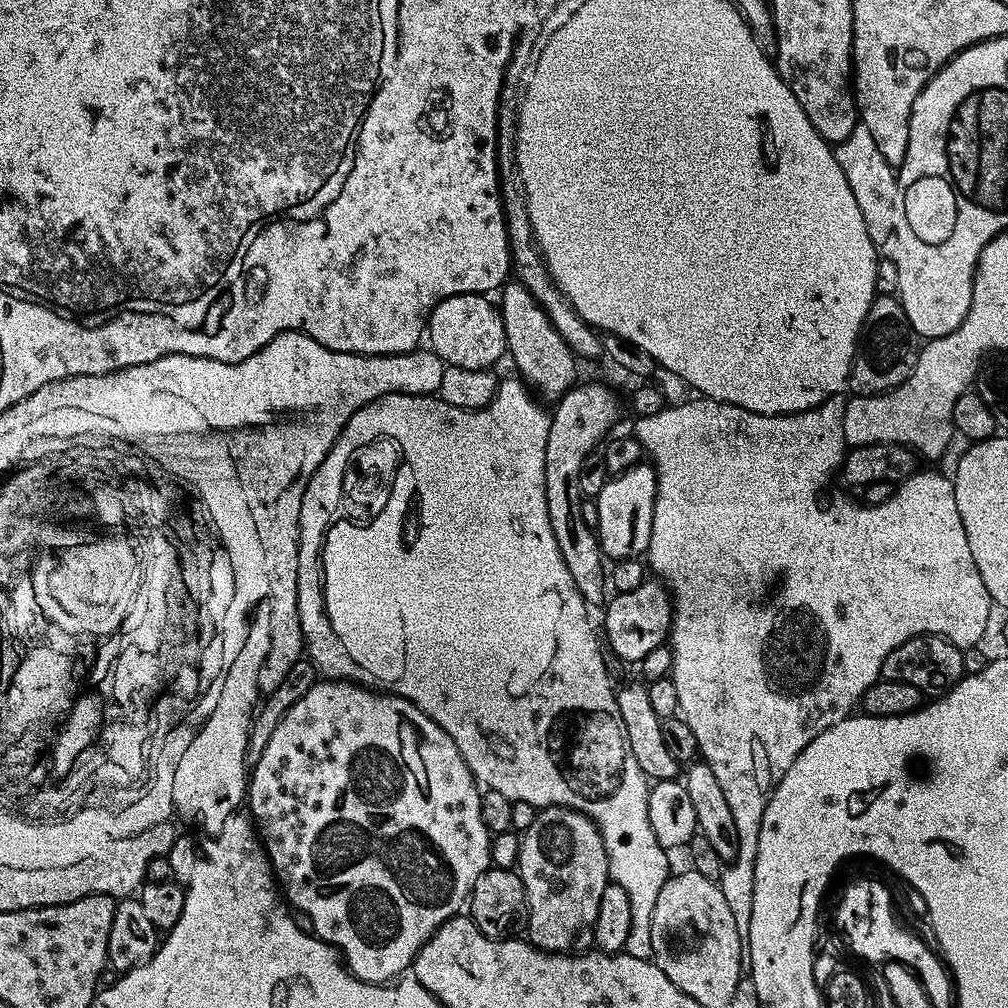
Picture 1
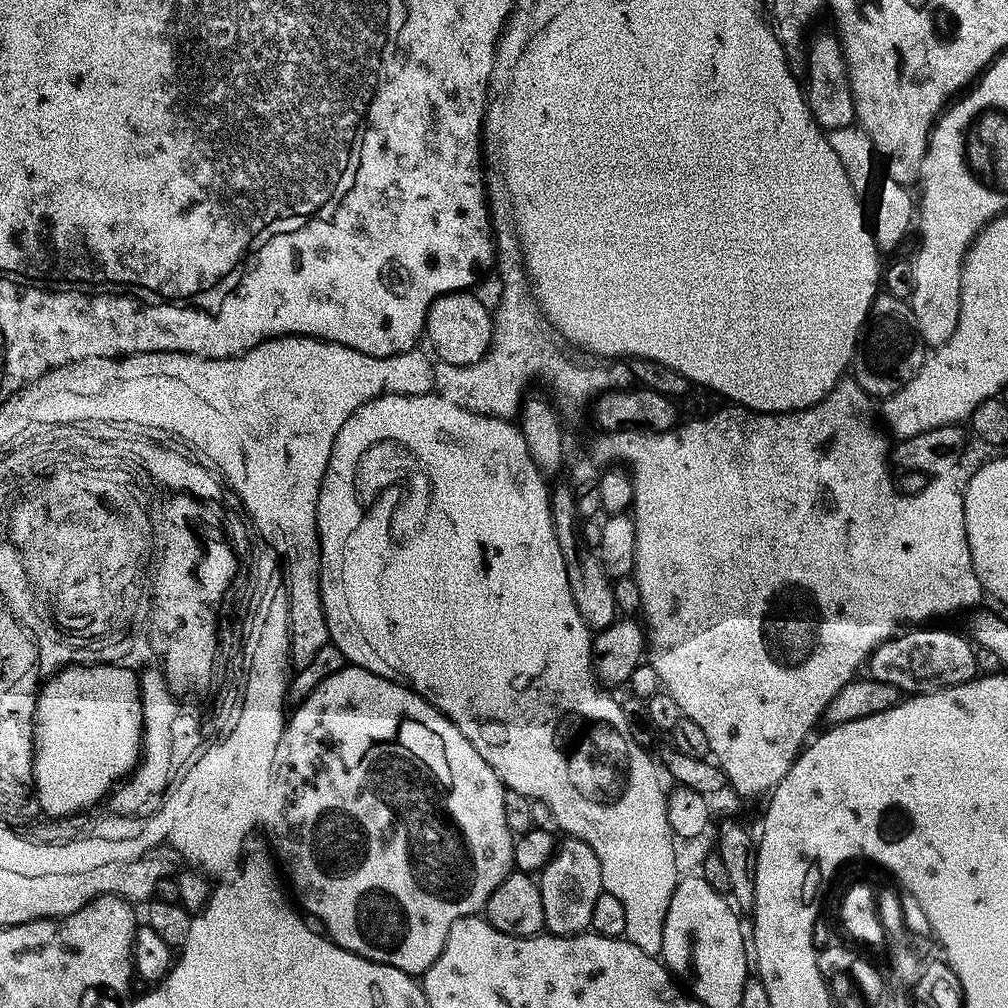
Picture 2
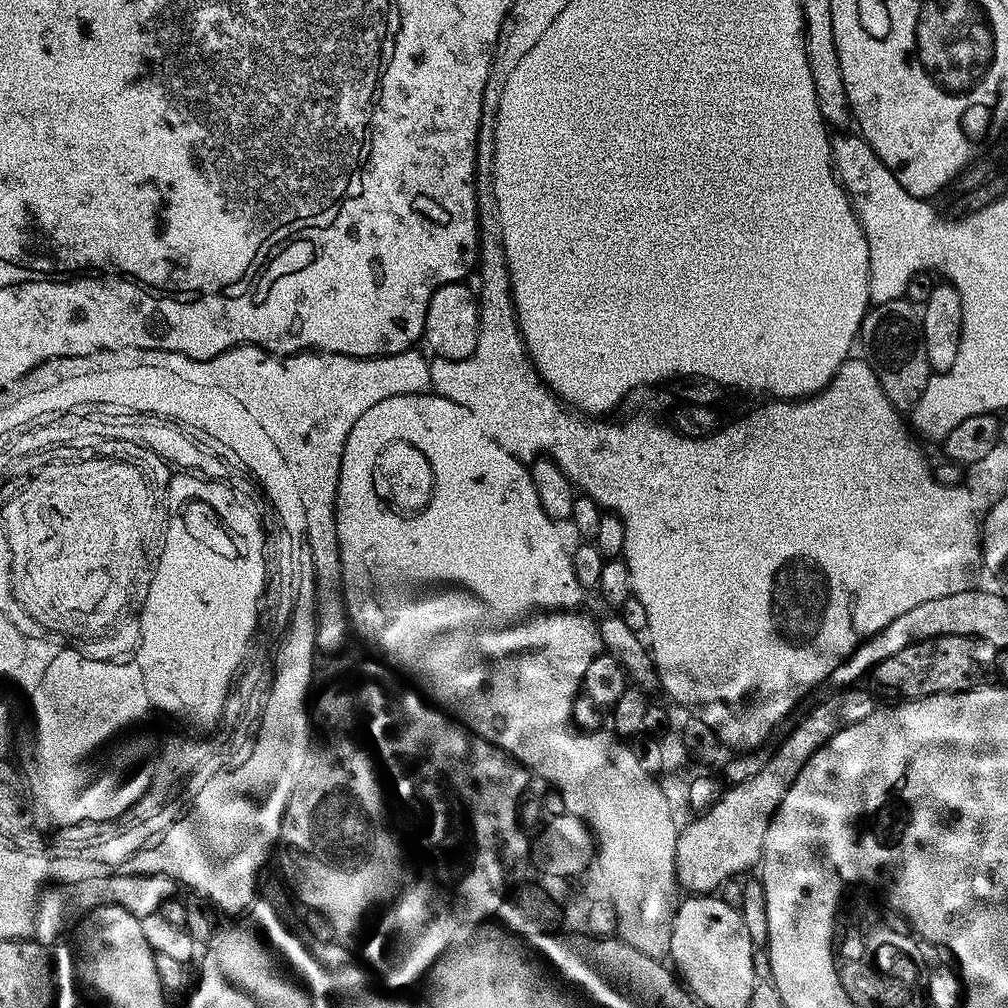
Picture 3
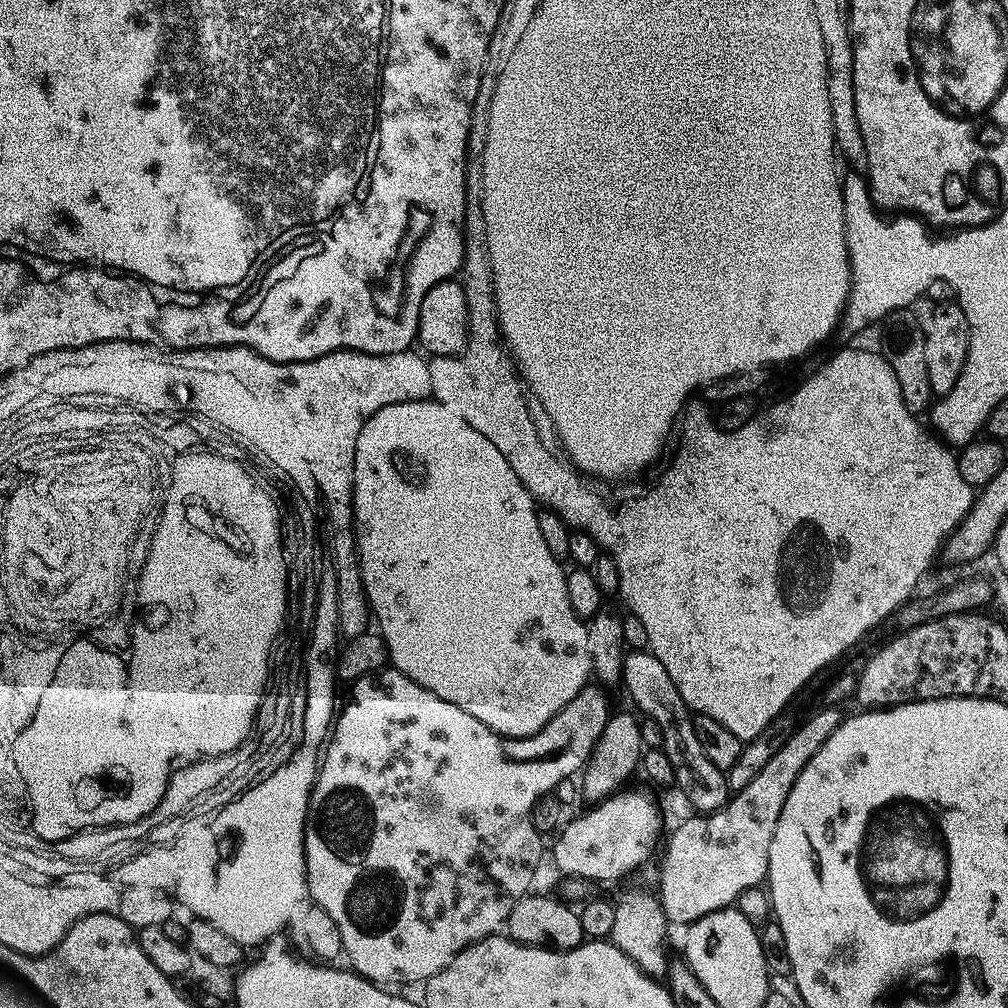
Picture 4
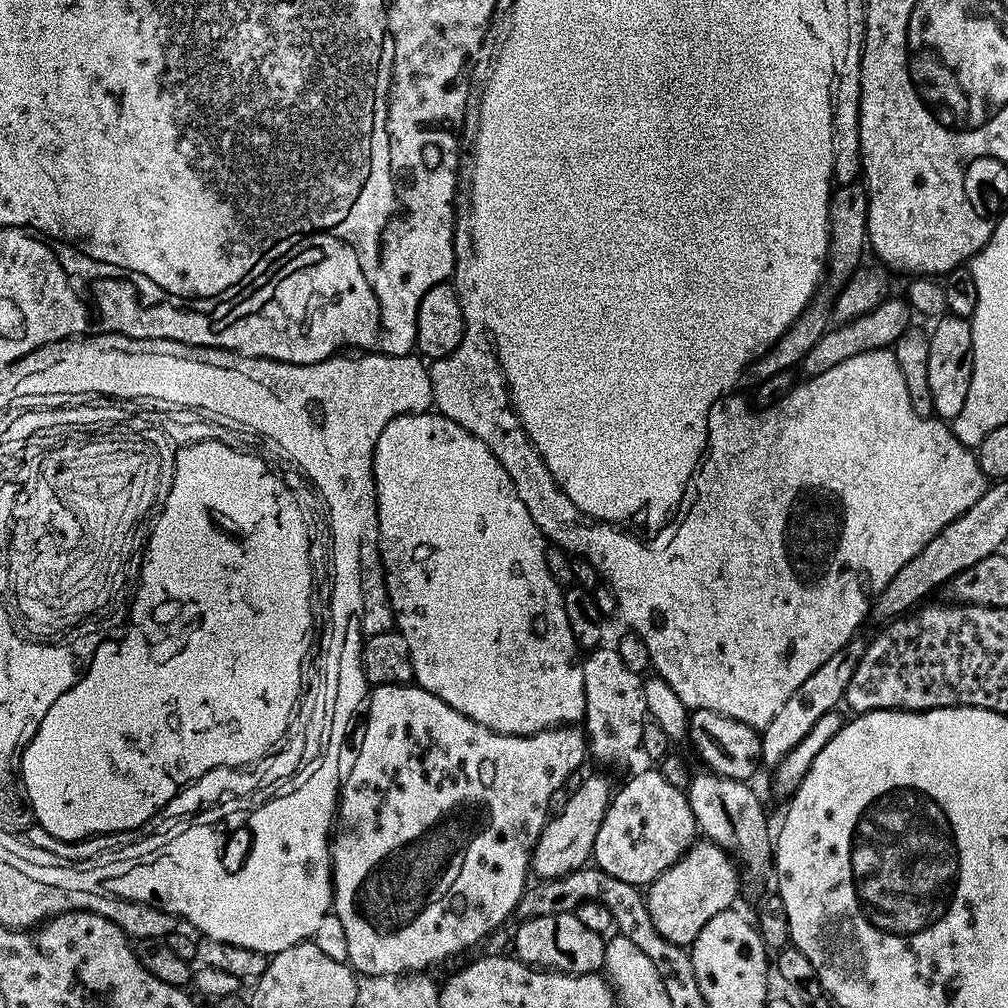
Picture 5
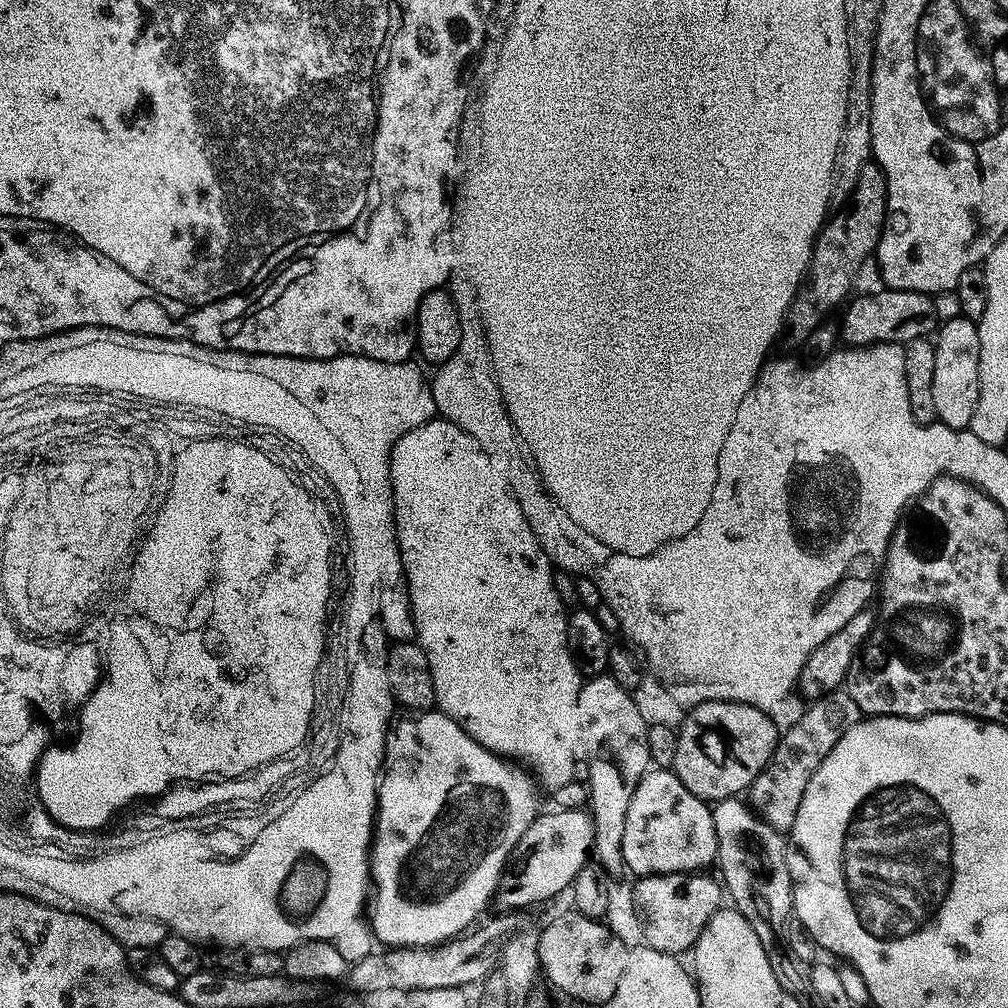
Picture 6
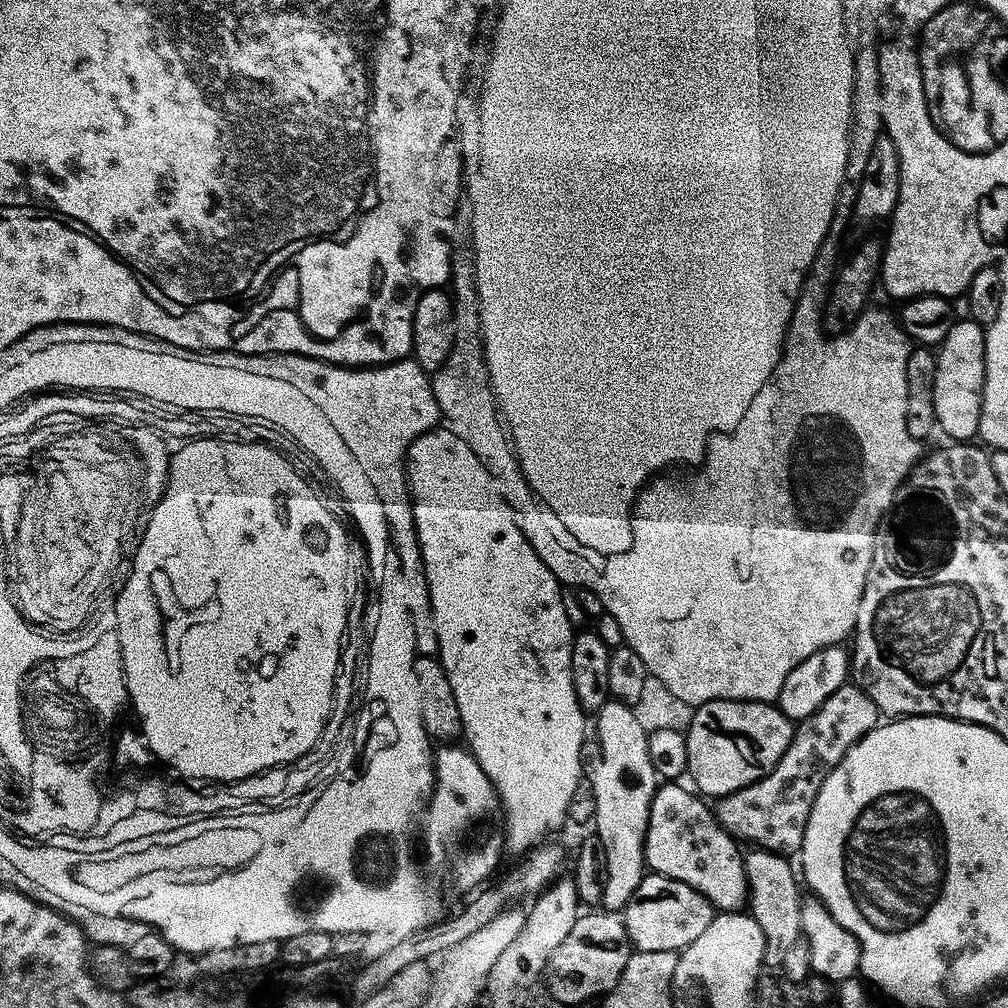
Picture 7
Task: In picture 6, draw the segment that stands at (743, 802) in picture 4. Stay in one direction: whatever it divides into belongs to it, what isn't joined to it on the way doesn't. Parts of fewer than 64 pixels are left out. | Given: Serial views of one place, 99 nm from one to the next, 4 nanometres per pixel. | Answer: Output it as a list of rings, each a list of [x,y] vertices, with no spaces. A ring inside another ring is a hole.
[[[708,874],[686,876],[646,876],[633,894],[636,916],[644,931],[643,943],[662,954],[677,958],[683,952],[691,953],[702,938],[706,926],[722,911],[726,904],[726,892],[719,879],[711,880]]]

